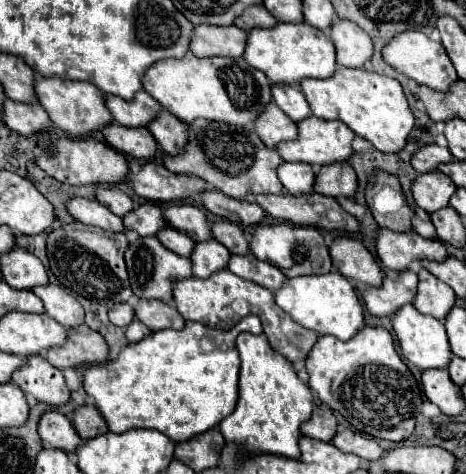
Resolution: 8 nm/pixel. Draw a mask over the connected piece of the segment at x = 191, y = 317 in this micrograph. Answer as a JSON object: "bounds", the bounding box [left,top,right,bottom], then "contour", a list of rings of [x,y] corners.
{"bounds":[174,269,320,365],"contour":[[[228,269],[218,271],[208,279],[192,277],[192,279],[186,279],[186,281],[182,279],[174,283],[174,303],[186,321],[198,321],[198,323],[204,323],[206,327],[214,327],[222,331],[232,329],[234,321],[240,321],[246,315],[258,315],[272,349],[278,351],[282,357],[286,357],[294,365],[300,365],[306,361],[308,353],[312,351],[314,343],[320,337],[316,331],[304,329],[294,319],[290,319],[290,315],[276,305],[274,293],[270,289],[260,287],[258,283],[240,279]]]}

